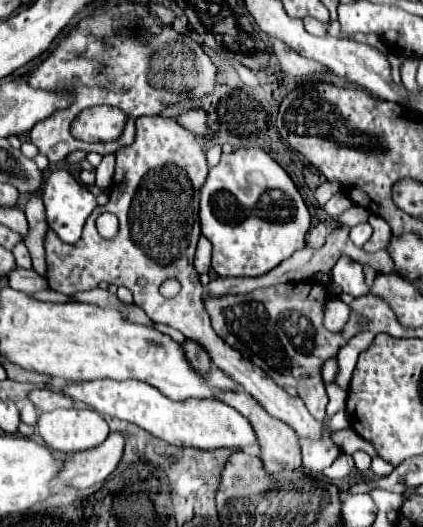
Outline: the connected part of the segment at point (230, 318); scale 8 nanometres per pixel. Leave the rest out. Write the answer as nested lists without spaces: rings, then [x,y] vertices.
[[[305,280],[299,284],[275,284],[257,288],[249,294],[227,294],[219,298],[205,294],[205,310],[211,318],[213,330],[229,346],[265,370],[273,382],[277,382],[277,386],[293,386],[297,396],[305,402],[309,414],[313,414],[317,420],[323,420],[327,392],[321,382],[321,364],[327,358],[337,356],[339,348],[343,348],[345,342],[357,332],[359,324],[357,314],[351,314],[343,332],[327,332],[323,328],[325,300],[325,286],[315,280]]]

